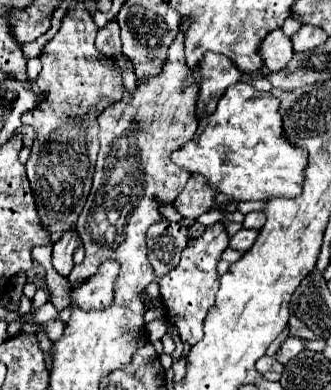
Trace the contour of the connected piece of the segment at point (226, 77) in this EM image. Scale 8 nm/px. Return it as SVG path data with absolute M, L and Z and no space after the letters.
M205 53L205 59L199 63L197 71L191 77L193 81L199 81L197 119L205 119L215 111L215 105L225 93L225 89L241 79L241 73L229 57Z

